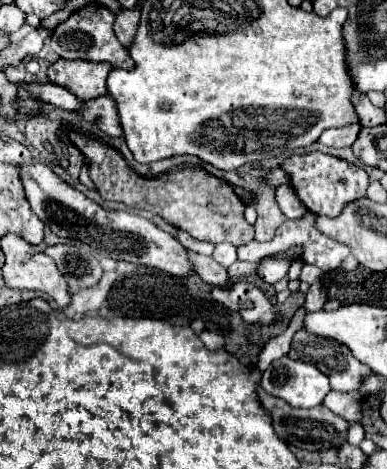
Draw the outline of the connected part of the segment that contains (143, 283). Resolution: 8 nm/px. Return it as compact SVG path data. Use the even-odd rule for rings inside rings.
M139 266L135 272L127 276L119 276L115 280L113 290L109 292L109 308L119 316L133 316L133 318L155 318L155 320L167 320L175 326L189 326L193 320L203 320L205 330L217 332L225 338L225 350L231 352L243 366L255 366L257 354L263 348L263 344L285 332L287 324L277 322L271 326L249 326L241 320L239 314L233 314L225 306L217 304L205 290L211 290L211 284L203 282L197 274L193 276L171 276L167 272L159 272L155 268Z

